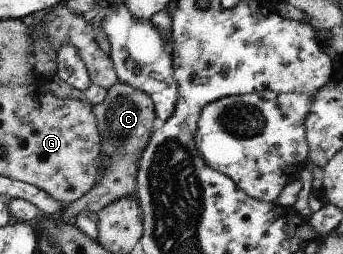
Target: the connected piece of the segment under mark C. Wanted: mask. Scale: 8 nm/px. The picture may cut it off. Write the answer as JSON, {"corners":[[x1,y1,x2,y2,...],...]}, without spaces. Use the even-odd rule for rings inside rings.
{"corners":[[120,81,108,88,102,103,93,105,93,112,101,137,100,173,97,175,94,187,88,193,65,207,58,220,67,224,74,224,78,212,97,213,109,203,136,195,137,165,151,138,152,122,156,119,152,98,143,91]]}

